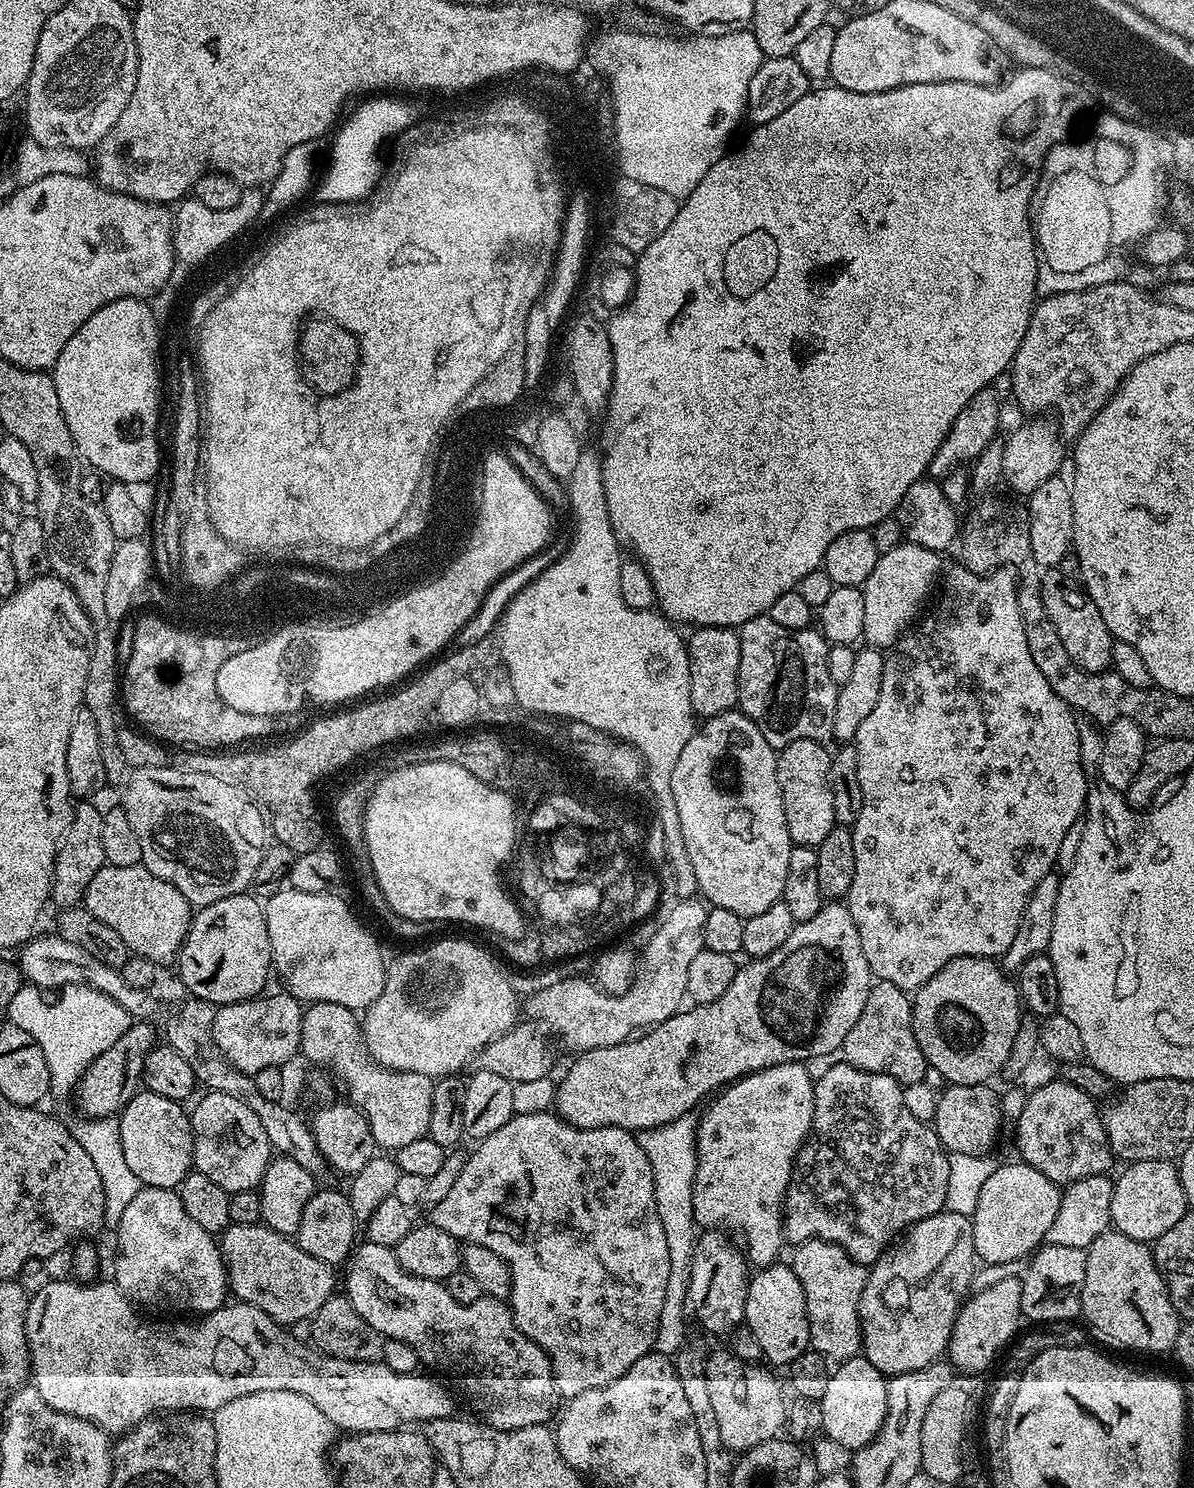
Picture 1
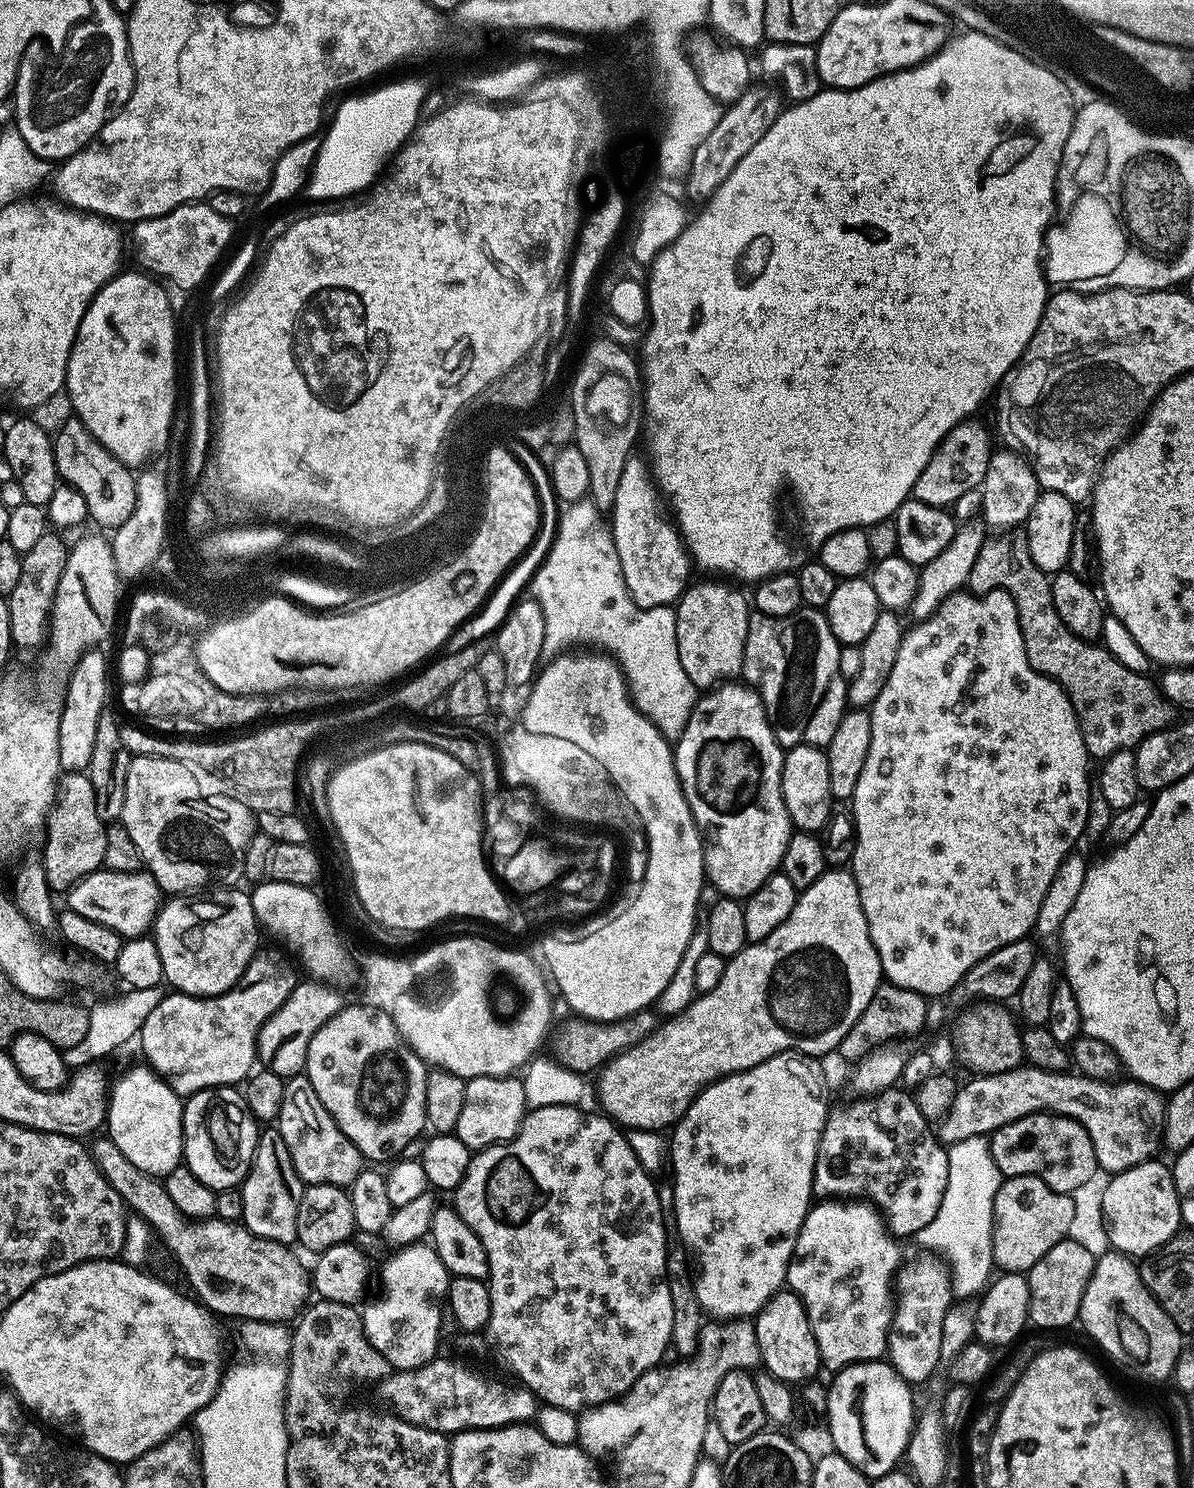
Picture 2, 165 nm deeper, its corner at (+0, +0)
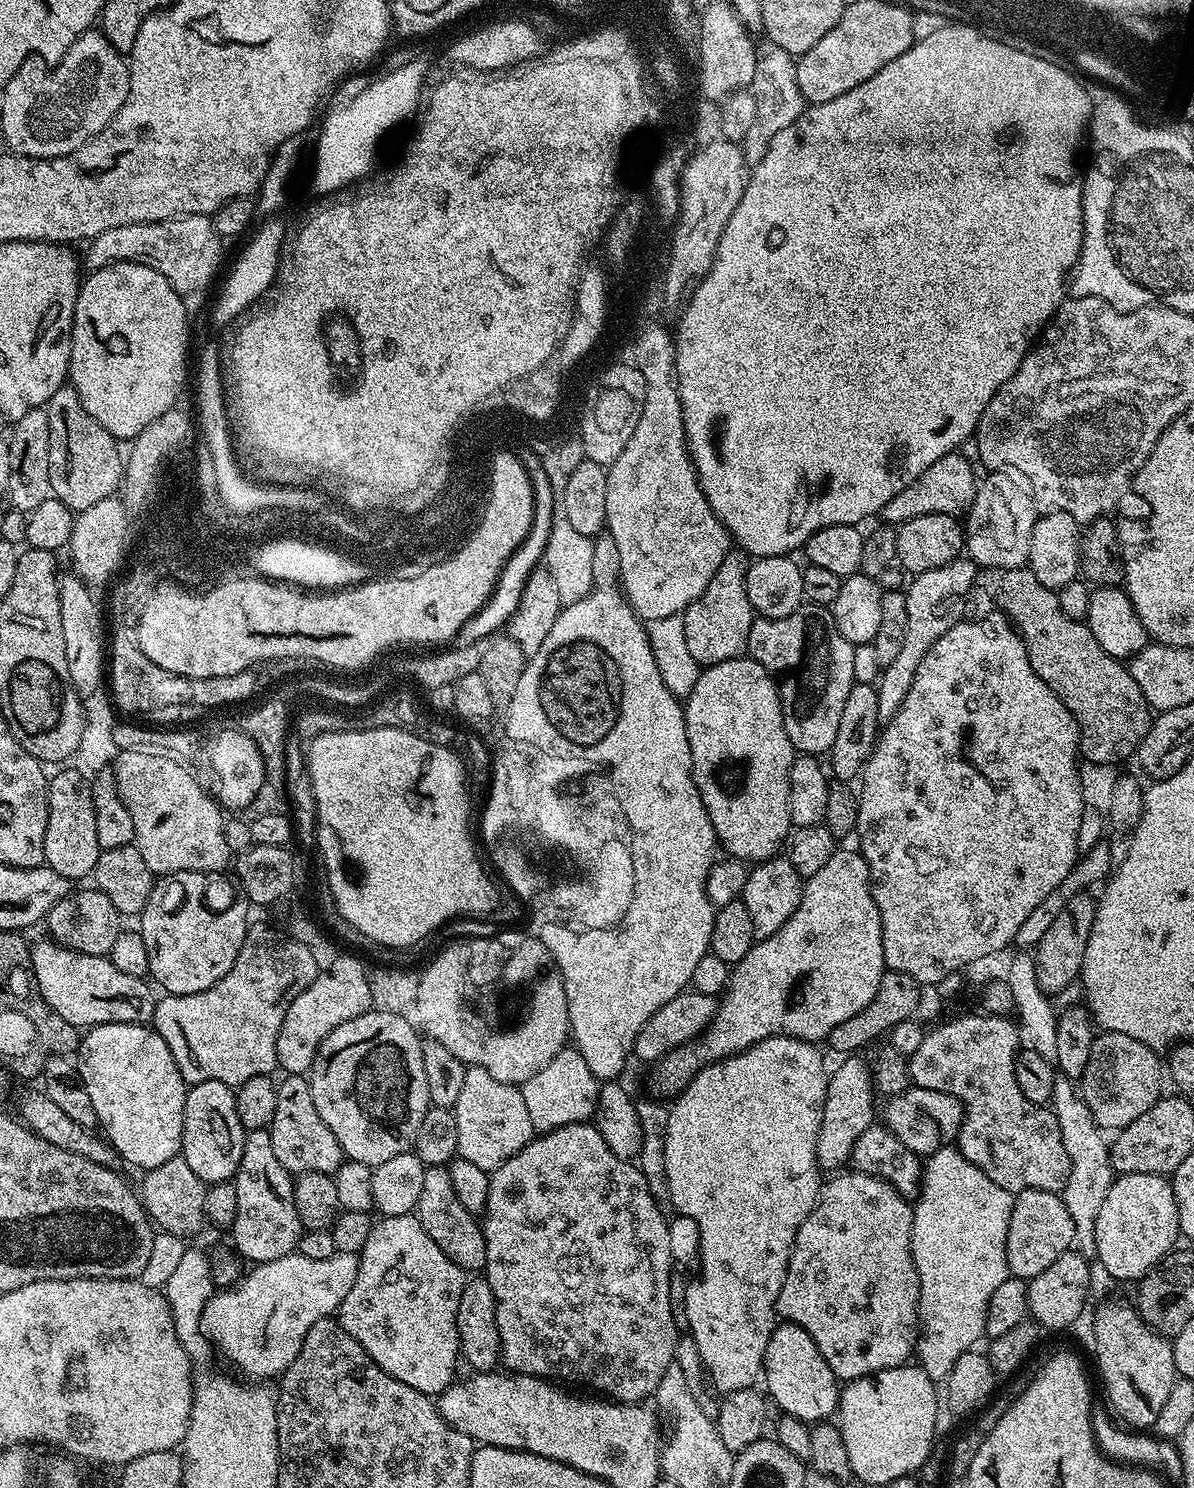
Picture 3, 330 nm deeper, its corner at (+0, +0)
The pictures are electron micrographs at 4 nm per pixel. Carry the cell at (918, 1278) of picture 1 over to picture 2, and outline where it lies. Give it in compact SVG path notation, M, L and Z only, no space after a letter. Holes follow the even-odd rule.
M924 1255L928 1256L920 1256L917 1260L910 1261L909 1264L907 1261L894 1277L894 1307L886 1353L892 1368L898 1370L898 1374L903 1380L908 1381L913 1386L919 1386L923 1380L930 1379L932 1371L941 1367L939 1351L942 1345L943 1318L946 1317L948 1308L954 1303L952 1274L947 1263L939 1255Z

